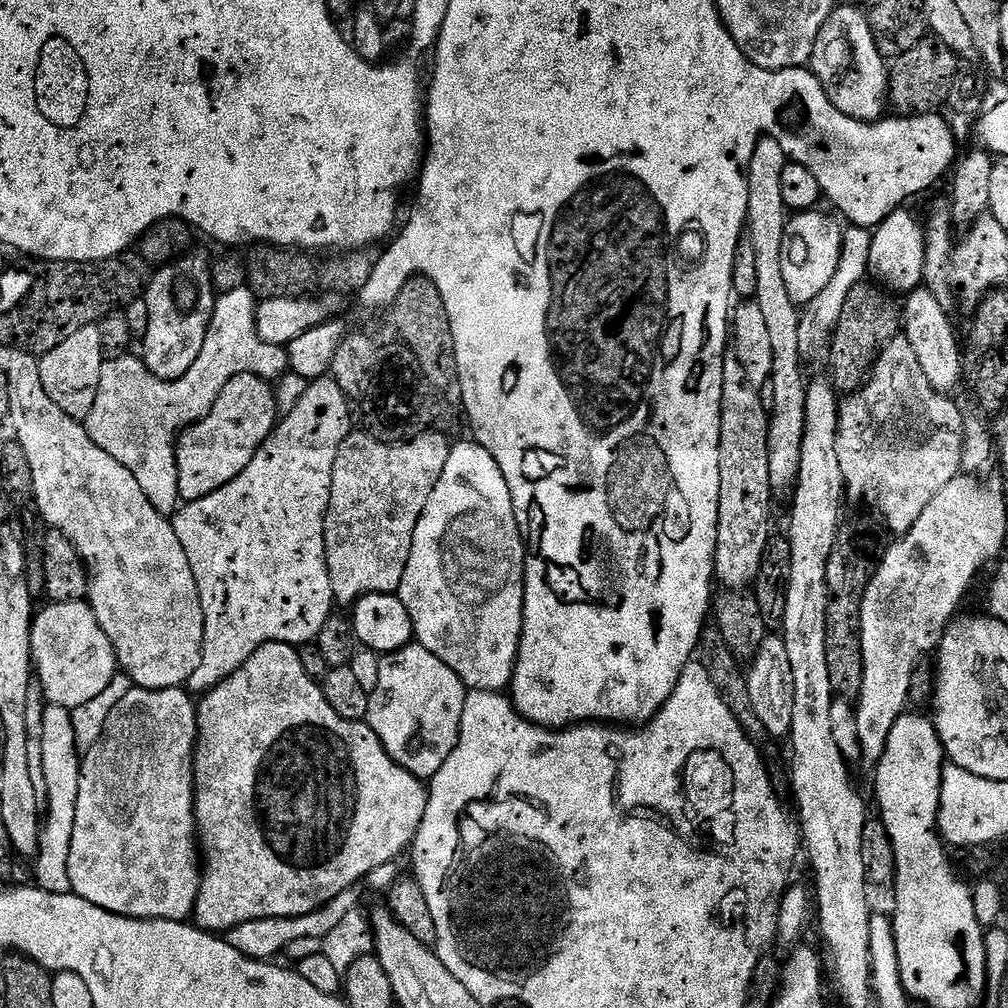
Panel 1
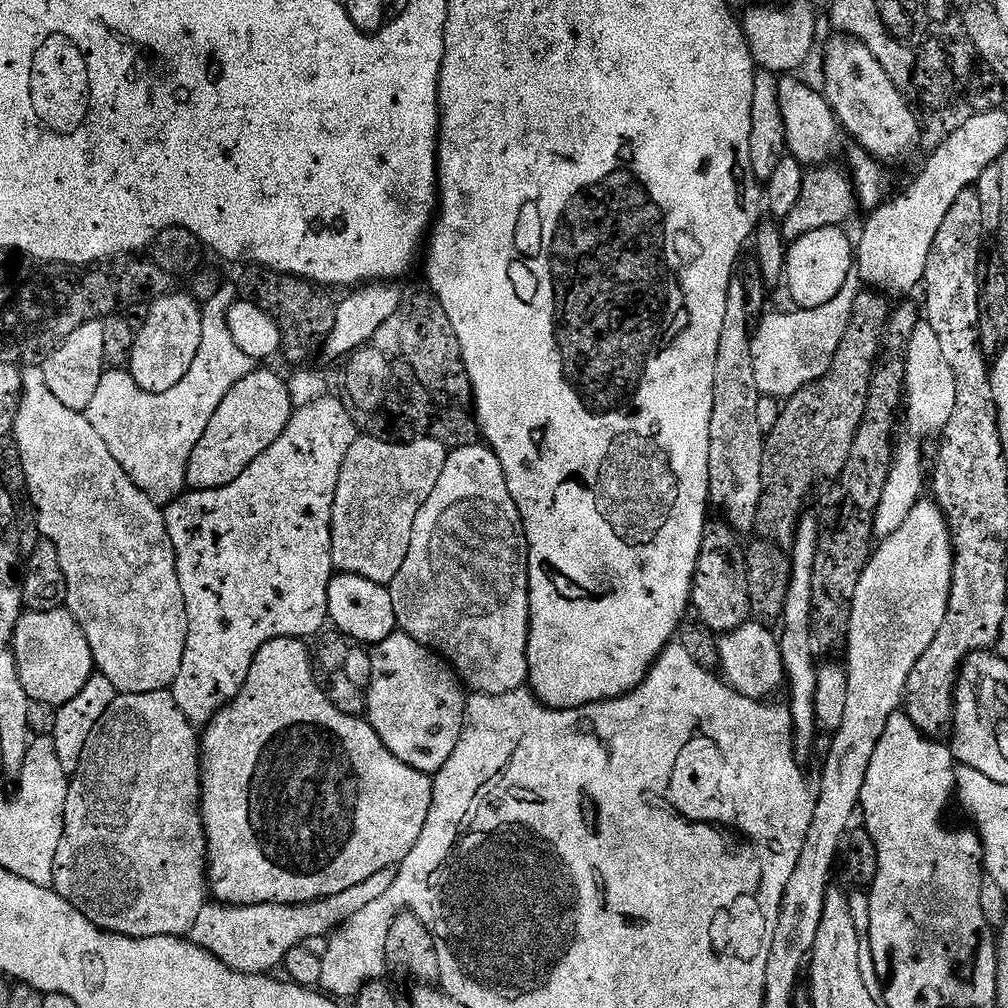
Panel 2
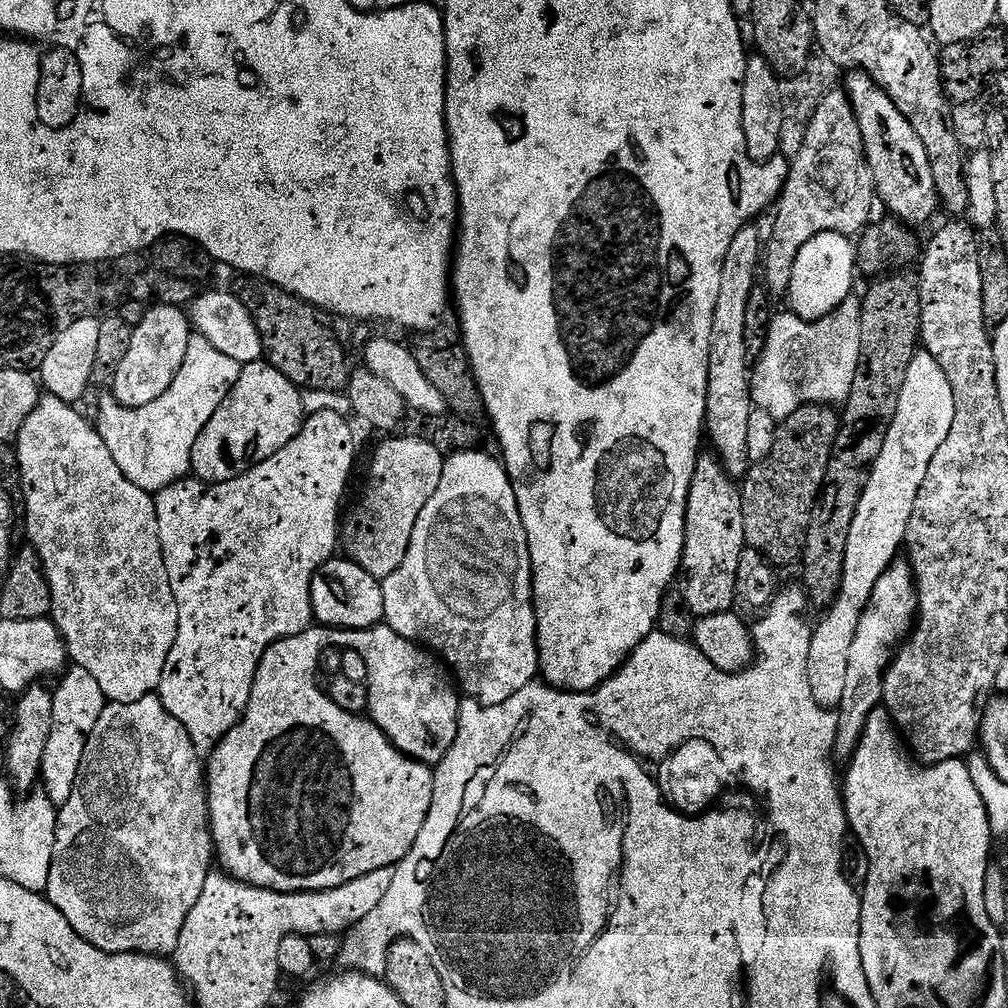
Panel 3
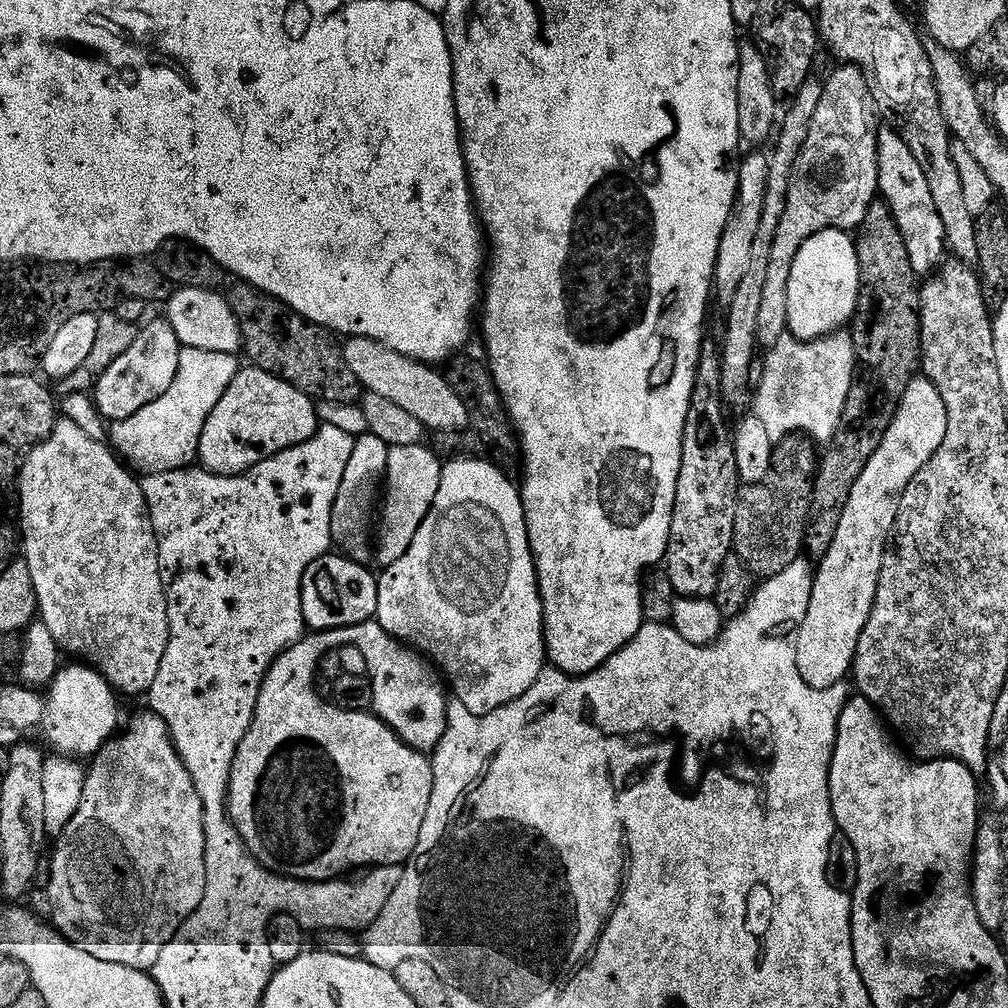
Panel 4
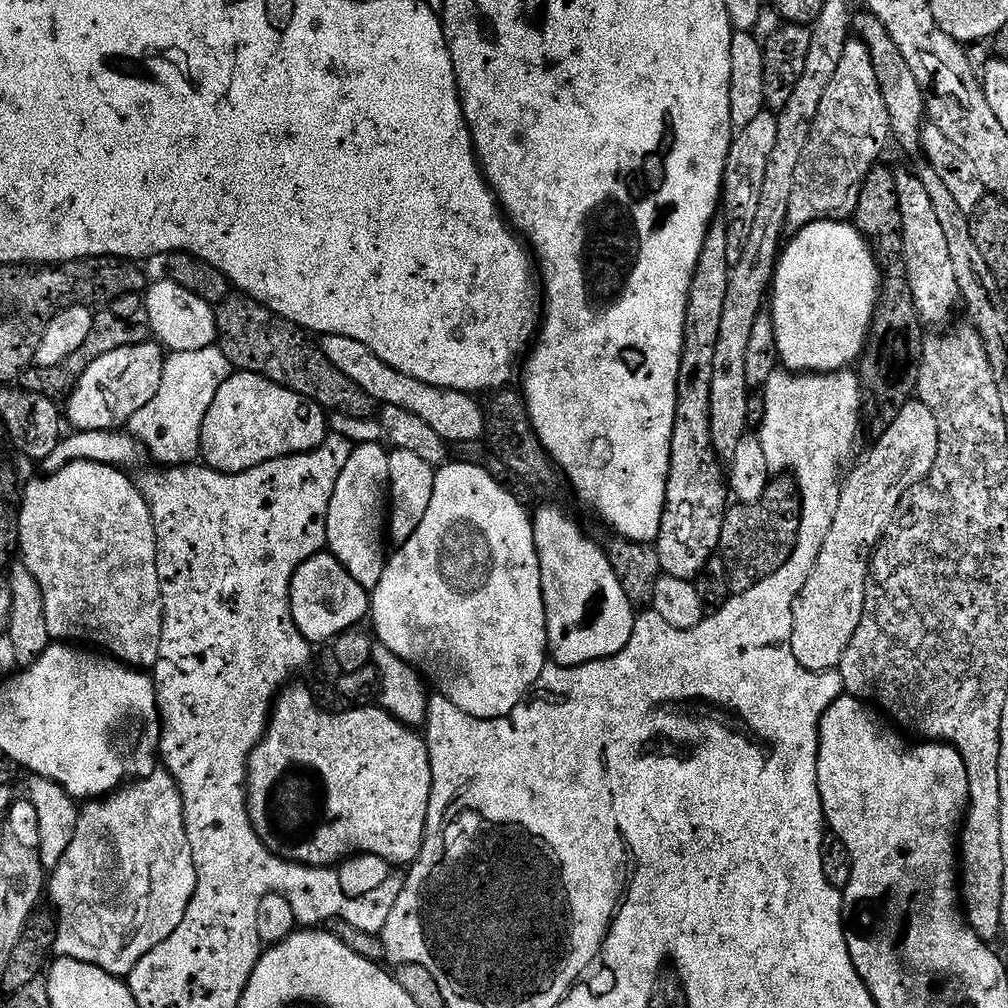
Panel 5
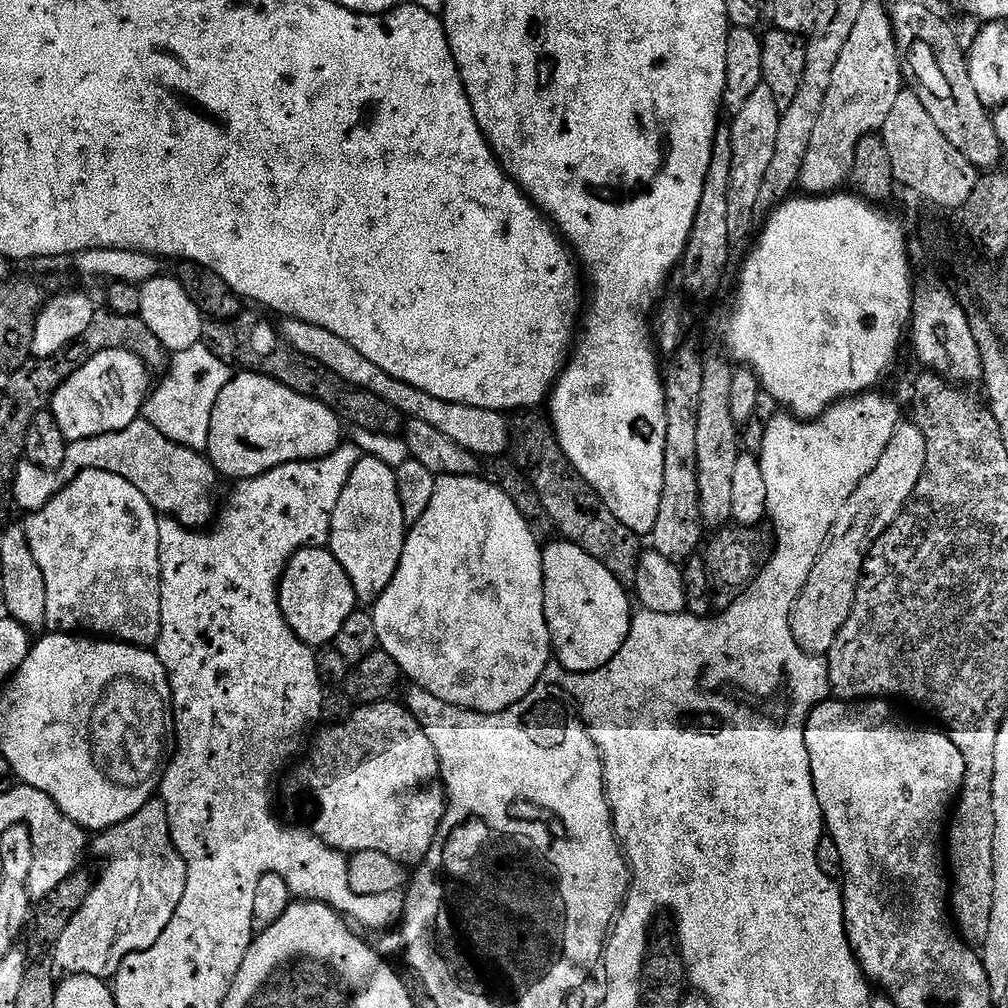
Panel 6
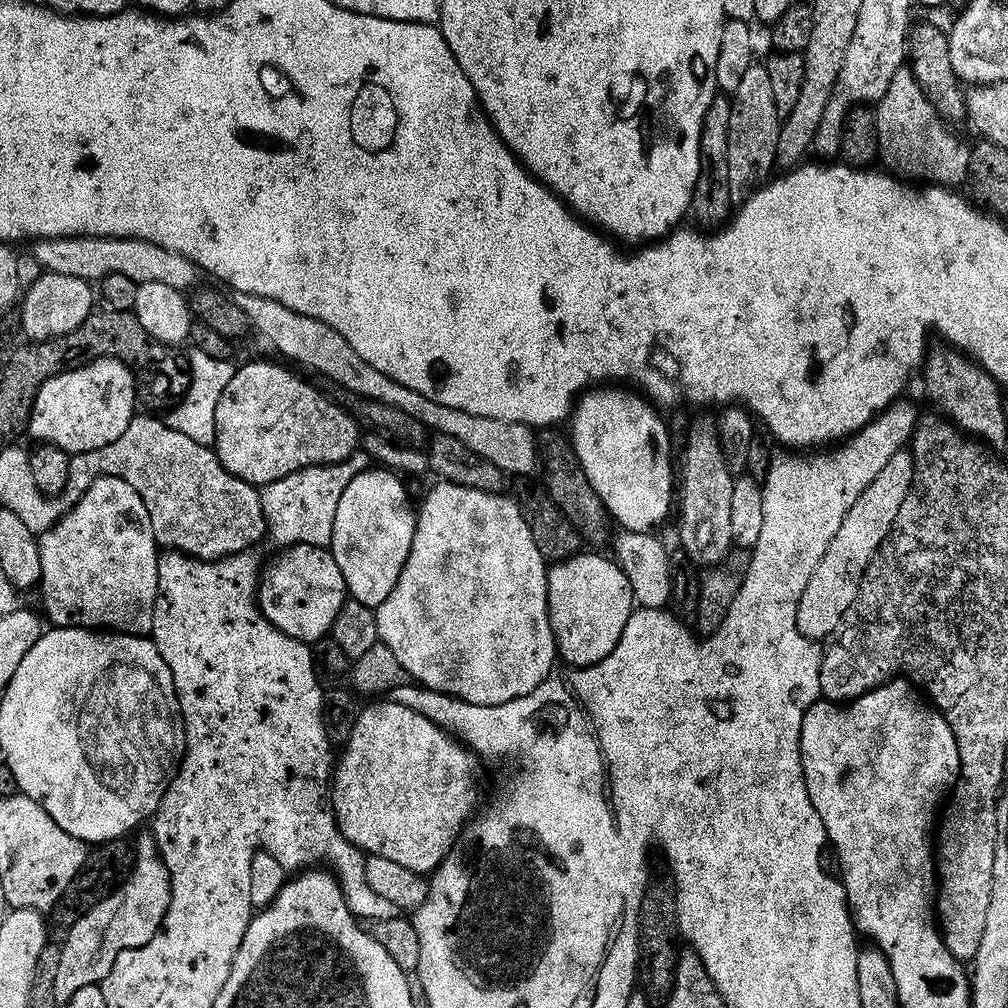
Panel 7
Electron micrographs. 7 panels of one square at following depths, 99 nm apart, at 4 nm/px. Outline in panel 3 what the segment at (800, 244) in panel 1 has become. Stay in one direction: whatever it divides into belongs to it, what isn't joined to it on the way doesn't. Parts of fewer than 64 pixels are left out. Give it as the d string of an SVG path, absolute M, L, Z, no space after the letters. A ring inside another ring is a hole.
M827 232L818 234L818 238L810 238L810 242L806 242L806 246L802 246L802 250L798 254L798 262L794 262L794 274L790 278L786 297L787 303L792 303L791 311L804 320L826 318L826 314L830 314L838 306L842 306L842 302L847 296L853 295L852 275L855 274L856 268L858 272L858 248L849 237L837 232Z

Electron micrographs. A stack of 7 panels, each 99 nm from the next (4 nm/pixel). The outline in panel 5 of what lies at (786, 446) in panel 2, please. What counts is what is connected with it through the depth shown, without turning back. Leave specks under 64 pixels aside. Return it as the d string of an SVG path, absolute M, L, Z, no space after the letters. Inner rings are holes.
M780 474L769 479L766 486L766 494L758 504L733 503L724 514L722 522L722 538L718 549L719 555L728 565L728 579L731 587L737 593L744 592L747 588L754 587L757 582L764 580L774 570L778 570L790 558L790 554L796 545L798 530L800 529L800 493L796 487L796 481L787 475Z

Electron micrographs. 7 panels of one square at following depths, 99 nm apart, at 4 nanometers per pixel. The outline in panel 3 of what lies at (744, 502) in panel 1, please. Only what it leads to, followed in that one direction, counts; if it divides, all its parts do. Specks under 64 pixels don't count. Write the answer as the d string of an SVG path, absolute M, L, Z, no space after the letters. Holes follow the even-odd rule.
M756 226L738 230L734 240L730 242L730 250L726 250L726 258L722 262L722 283L718 289L718 306L714 306L714 326L710 326L710 358L708 359L708 393L706 394L706 436L712 439L711 451L714 453L725 472L733 478L748 475L750 461L748 459L748 435L750 434L750 414L753 410L752 378L750 360L748 364L748 303L752 300L752 291L758 284L758 273L762 268L762 232Z

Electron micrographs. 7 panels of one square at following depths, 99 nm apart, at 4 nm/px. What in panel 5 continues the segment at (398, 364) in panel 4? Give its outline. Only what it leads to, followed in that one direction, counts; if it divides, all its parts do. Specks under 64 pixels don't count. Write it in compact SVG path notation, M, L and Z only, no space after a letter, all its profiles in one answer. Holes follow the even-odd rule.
M320 336L318 340L321 350L330 358L350 382L358 382L366 394L370 394L381 405L402 406L402 410L410 410L410 414L418 414L422 422L433 428L449 445L477 443L485 435L484 409L475 395L430 386L426 382L418 382L418 378L410 378L410 374L394 370L394 366L386 366L382 358L378 358L362 342L345 336Z

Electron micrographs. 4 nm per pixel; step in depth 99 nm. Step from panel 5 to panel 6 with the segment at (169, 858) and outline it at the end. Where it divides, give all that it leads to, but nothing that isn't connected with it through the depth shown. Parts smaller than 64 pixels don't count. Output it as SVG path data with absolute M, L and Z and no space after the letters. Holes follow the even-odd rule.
M159 798L142 806L126 822L95 833L93 840L92 852L104 860L104 869L54 945L54 965L64 976L93 976L108 982L129 956L159 945L182 894L186 894L186 862L174 846L166 806Z

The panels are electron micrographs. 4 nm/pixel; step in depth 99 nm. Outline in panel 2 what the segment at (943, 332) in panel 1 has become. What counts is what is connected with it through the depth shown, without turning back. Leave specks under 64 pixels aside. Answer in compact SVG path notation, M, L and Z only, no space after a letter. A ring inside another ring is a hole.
M927 322L916 324L914 334L910 334L908 339L904 358L904 387L909 434L916 440L924 440L935 432L936 435L943 433L950 422L950 414L954 414L954 370L950 370L950 362L946 362L946 357L942 354L942 346L938 343L938 334L934 334L934 326Z

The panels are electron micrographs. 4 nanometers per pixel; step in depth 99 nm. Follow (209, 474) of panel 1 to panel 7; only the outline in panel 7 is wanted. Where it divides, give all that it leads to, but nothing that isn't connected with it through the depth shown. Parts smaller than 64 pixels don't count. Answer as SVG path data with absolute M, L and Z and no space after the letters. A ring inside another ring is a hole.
M256 360L245 368L237 367L230 386L226 386L222 394L222 402L218 402L215 454L227 472L247 484L273 484L298 470L346 462L346 458L353 456L362 444L362 429L351 412L339 403L331 404L314 385L295 376L291 367L280 364Z

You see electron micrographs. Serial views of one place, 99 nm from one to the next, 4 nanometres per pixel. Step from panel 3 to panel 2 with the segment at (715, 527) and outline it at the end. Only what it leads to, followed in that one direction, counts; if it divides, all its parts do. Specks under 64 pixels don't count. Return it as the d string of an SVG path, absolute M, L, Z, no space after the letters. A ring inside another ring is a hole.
M727 526L709 527L700 547L700 557L696 563L696 573L692 579L691 611L696 611L695 619L713 634L732 632L738 626L749 623L750 596L746 586L745 553L738 541L737 533Z

